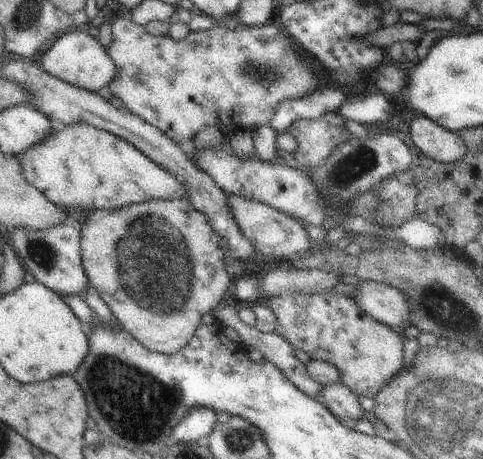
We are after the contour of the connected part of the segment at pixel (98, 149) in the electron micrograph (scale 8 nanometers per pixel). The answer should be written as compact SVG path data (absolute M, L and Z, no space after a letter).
M86 122L68 125L55 124L51 136L36 146L30 146L26 152L22 152L18 157L20 159L20 172L22 172L24 180L28 184L36 186L60 210L66 210L68 219L74 221L78 220L76 214L78 212L82 214L84 210L92 213L95 210L114 210L156 198L162 198L162 200L186 198L186 188L174 176L170 176L169 172L152 162L152 159L144 156L138 148L132 146L130 142L126 142L124 138L120 138L112 132L94 128Z

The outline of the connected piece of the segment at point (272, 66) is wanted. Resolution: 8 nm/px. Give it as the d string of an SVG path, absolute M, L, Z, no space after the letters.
M119 18L112 23L112 42L108 46L106 52L112 58L114 66L116 66L116 76L112 78L112 82L108 84L112 96L120 98L123 102L123 108L129 110L132 114L141 116L148 124L155 126L162 133L166 134L170 140L176 144L186 147L190 145L192 140L204 130L204 127L216 126L222 134L230 136L236 132L248 131L252 134L257 128L264 125L270 125L273 114L278 105L283 100L294 100L299 97L311 94L316 90L325 88L325 76L315 67L311 60L305 56L304 48L296 45L296 42L284 33L284 30L274 26L274 24L262 24L260 26L239 25L234 29L227 28L224 25L217 24L214 28L205 31L191 30L187 37L181 40L174 40L170 35L165 37L157 37L148 34L146 29L134 22L132 19Z

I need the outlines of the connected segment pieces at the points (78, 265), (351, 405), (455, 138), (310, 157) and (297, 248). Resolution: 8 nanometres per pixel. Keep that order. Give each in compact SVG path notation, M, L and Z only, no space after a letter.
M62 222L50 226L48 230L34 228L14 228L11 234L13 249L25 267L40 284L64 296L74 296L86 290L88 276L82 266L81 225L74 222Z
M340 381L334 384L326 384L321 389L322 400L326 402L326 408L336 418L350 418L350 420L365 417L365 411L358 402L358 396Z
M424 116L413 120L408 136L424 156L443 164L464 158L467 146L461 133L446 130Z
M339 112L324 114L324 116L316 120L296 120L287 131L298 141L298 150L293 155L296 162L300 166L304 166L304 169L312 168L312 166L316 166L316 168L322 166L328 160L328 156L332 154L332 150L336 150L340 144L353 137L346 128L346 120L347 118L344 118Z
M227 194L228 206L232 210L232 216L236 218L236 224L240 232L248 238L248 242L255 250L266 256L273 256L277 261L303 254L313 247L312 238L301 220L295 219L284 211L276 210L267 204L250 200L246 197Z

